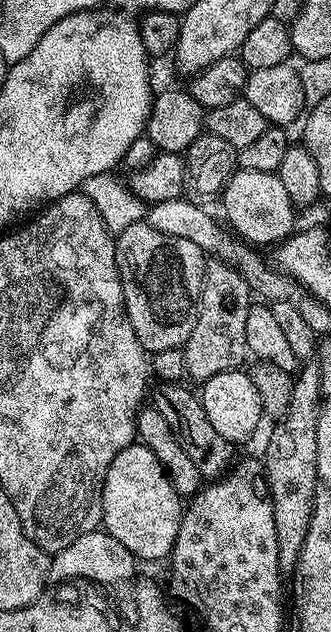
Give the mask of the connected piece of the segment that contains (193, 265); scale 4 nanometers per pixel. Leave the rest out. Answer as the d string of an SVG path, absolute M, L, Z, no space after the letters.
M141 221L130 225L127 229L122 229L122 233L115 236L115 240L116 264L118 265L118 273L120 274L122 289L124 290L124 308L130 317L130 325L134 325L134 337L138 337L138 341L143 345L144 350L149 353L155 353L162 349L174 349L175 347L183 348L185 341L187 341L194 329L194 321L198 317L200 294L204 284L205 252L198 245L194 245L194 241L186 241L186 237L170 237L166 233L158 233L158 229L154 229L147 221Z

